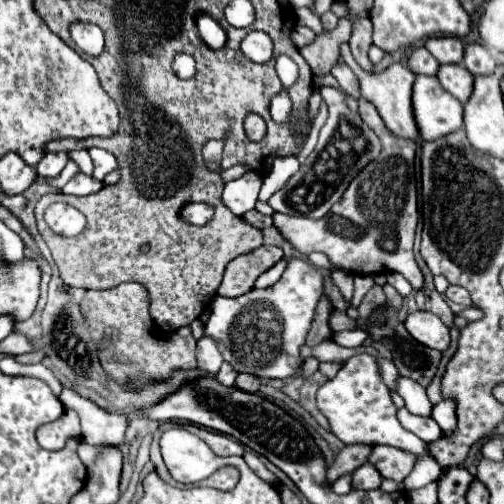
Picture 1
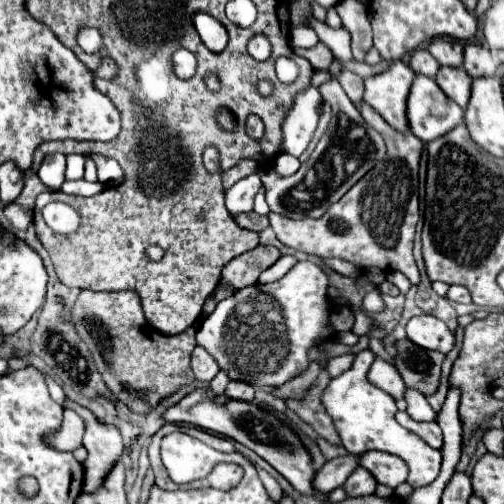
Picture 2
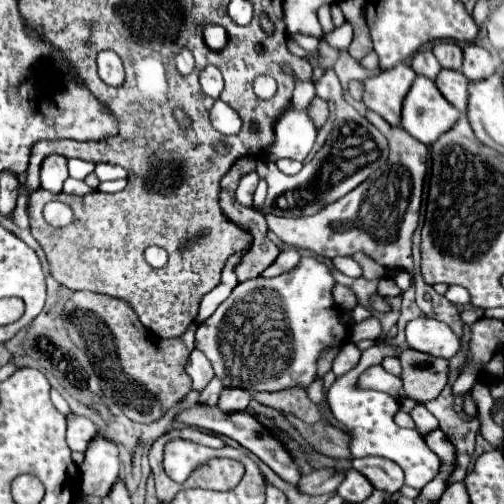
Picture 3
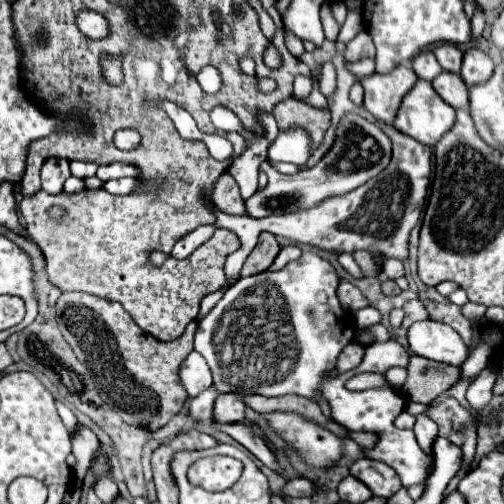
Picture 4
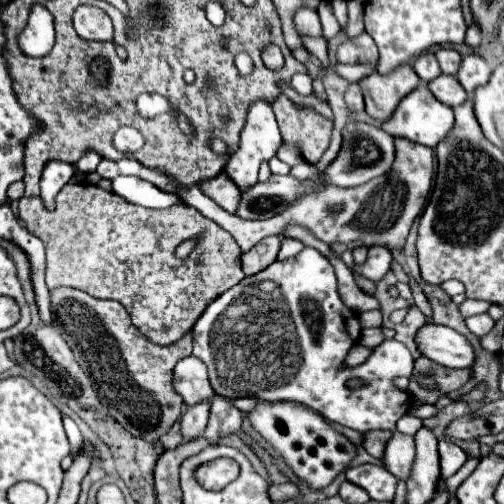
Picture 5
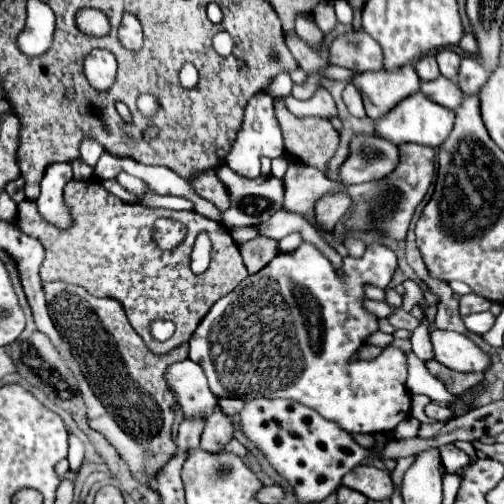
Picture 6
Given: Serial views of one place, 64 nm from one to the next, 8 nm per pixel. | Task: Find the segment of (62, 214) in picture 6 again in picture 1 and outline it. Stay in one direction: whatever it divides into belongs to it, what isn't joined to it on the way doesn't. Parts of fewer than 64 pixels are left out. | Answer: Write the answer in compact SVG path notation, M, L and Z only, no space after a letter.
M48 152L36 168L38 168L38 174L42 174L42 176L58 176L66 164L68 164L68 154Z

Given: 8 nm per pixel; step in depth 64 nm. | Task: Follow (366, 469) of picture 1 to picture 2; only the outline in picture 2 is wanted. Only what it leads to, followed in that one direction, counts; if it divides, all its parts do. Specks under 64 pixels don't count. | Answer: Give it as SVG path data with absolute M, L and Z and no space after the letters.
M356 468L348 480L344 482L346 494L348 496L366 496L366 494L374 494L376 490L376 480L372 480L372 474L366 468Z

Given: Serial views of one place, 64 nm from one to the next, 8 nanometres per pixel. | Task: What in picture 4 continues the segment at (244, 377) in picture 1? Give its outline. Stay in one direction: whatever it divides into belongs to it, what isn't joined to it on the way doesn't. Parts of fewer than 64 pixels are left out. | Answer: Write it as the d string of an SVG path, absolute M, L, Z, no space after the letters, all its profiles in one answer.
M228 392L228 394L220 394L220 396L216 398L214 416L216 416L220 422L236 422L236 420L242 420L242 418L244 418L244 412L246 412L244 396Z

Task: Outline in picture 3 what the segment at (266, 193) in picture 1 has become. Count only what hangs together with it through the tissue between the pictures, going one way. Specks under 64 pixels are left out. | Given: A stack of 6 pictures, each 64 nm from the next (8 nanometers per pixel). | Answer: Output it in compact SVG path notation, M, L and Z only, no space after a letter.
M280 159L276 162L276 165L284 174L294 175L302 168L303 163L290 159Z

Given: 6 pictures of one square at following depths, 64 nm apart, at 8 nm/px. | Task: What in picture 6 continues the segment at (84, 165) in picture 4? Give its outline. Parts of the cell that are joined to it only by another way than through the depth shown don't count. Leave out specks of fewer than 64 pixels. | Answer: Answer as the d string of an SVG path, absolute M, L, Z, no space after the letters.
M84 140L82 144L80 144L80 158L84 160L84 164L88 164L88 166L96 166L96 160L102 156L102 146L98 144L98 142L94 142L94 140Z

